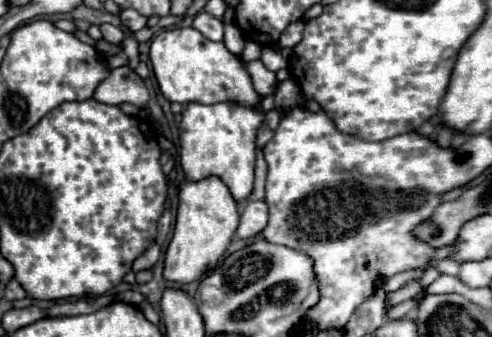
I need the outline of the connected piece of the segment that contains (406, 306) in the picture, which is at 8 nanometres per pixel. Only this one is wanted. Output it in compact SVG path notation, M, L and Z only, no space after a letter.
M414 300L400 302L400 304L396 304L396 306L392 306L392 308L388 308L388 310L386 310L386 318L388 318L388 320L398 320L398 318L406 316L406 314L408 314L408 310L412 310L414 306L416 306L416 302L414 302Z

